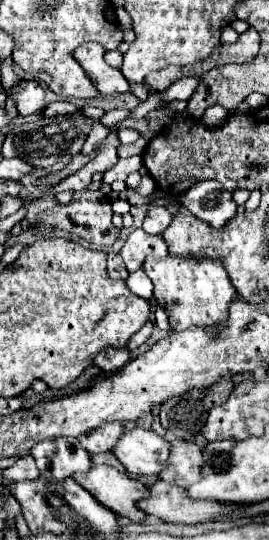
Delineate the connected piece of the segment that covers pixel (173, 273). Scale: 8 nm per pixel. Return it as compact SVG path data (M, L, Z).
M168 254L166 258L158 260L148 256L148 260L144 260L144 272L154 282L154 298L160 306L164 306L174 330L186 330L200 324L212 326L222 322L228 314L228 304L238 296L220 258L182 258Z

